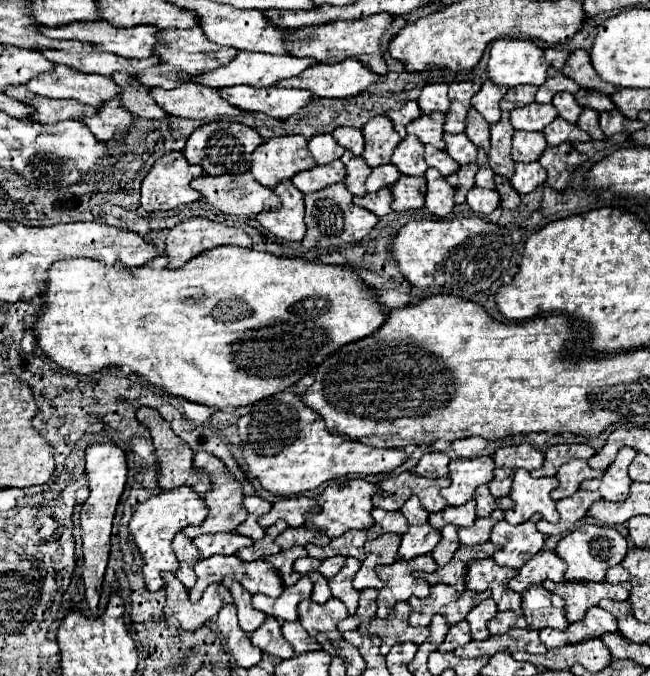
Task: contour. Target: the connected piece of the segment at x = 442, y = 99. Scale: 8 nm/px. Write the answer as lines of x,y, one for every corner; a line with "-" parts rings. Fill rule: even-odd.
428,83
418,99
418,105
422,109
422,113
434,113
434,111
448,111
448,97
446,97
448,85
446,83

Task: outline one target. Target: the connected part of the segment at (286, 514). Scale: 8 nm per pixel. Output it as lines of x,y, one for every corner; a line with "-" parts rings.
290,497
290,499
280,499
272,505
270,513
260,517
262,527
274,525
278,519
284,519
290,527
300,527
304,523
304,515
308,511
320,511
316,499
310,497

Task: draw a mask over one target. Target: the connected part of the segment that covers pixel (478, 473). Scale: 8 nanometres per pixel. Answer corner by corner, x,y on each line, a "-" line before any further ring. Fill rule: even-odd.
474,457
474,459
456,459
450,461
450,479
452,485
442,491
442,497
448,501
448,505
462,505
464,501
470,501
476,487
490,483
494,471
494,461
490,457

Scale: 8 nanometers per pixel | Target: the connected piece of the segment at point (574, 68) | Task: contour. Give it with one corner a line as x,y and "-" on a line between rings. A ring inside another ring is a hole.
576,49
576,51
570,53
562,73
566,77
574,79
582,89
602,91
604,95
612,95
616,91
616,87
612,87
610,83
604,83
604,81
598,79
598,75
596,75
596,71
594,71
594,67
590,63
590,55
584,49

